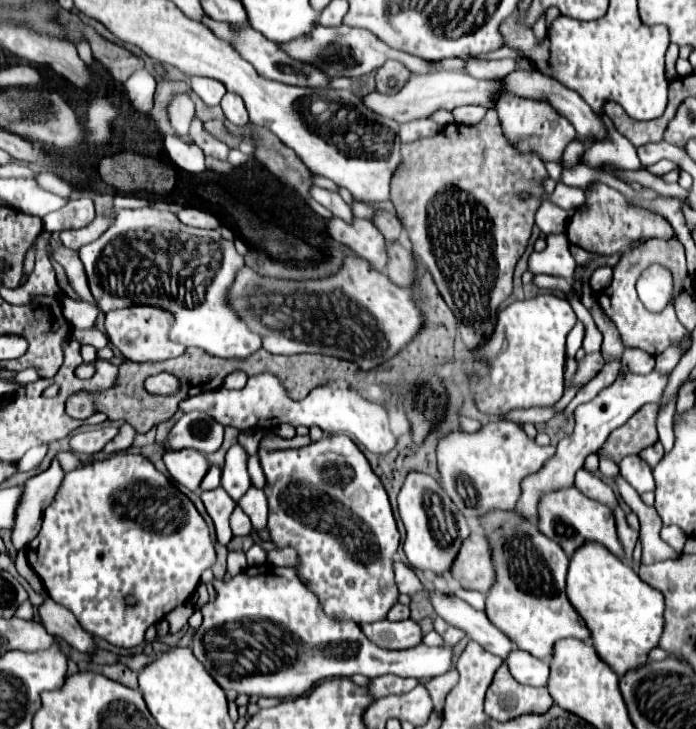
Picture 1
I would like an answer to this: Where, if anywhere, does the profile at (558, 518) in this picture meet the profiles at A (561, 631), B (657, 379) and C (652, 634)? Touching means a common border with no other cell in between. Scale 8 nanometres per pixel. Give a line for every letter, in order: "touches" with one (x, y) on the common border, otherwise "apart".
A: touches (552, 540)
B: touches (547, 494)
C: touches (602, 546)

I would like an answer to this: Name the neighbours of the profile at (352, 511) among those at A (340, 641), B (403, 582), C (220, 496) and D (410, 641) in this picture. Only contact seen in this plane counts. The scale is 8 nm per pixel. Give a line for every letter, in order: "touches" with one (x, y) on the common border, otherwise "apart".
A: touches (324, 609)
B: touches (393, 576)
C: apart
D: touches (374, 621)

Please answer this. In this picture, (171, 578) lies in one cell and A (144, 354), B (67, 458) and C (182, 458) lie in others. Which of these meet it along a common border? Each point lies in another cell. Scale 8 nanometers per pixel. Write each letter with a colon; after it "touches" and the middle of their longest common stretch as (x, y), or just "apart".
A: apart
B: touches (75, 468)
C: touches (172, 479)

